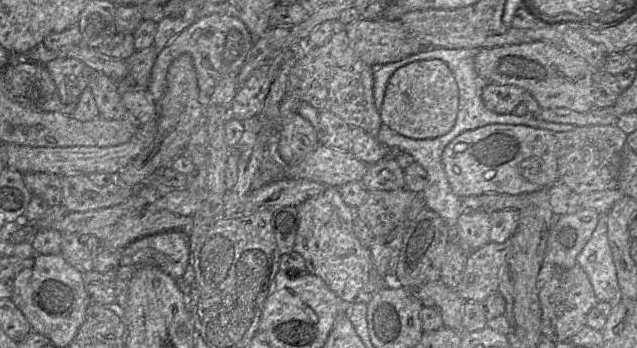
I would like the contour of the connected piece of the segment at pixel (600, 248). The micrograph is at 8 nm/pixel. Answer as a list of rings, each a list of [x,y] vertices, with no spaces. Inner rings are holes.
[[[601,215],[576,261],[588,276],[597,300],[614,303],[620,296],[620,290],[607,231],[606,218]]]

